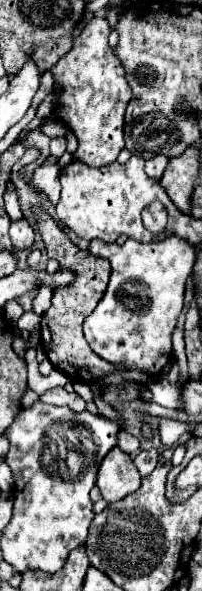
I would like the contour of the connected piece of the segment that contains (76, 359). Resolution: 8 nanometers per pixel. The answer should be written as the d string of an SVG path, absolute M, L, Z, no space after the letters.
M37 212L37 224L43 236L43 242L47 246L47 254L49 258L59 260L61 268L69 268L69 270L77 270L77 282L73 282L73 286L61 288L53 292L53 300L51 300L51 308L43 314L43 324L41 324L41 344L43 350L47 354L47 358L53 362L53 366L57 370L61 370L63 374L67 374L71 378L71 382L97 382L103 380L109 374L115 372L127 372L125 366L115 366L103 358L99 358L87 344L85 336L83 336L83 320L95 310L95 306L99 304L99 300L105 294L109 276L111 276L111 266L109 260L103 258L95 258L89 252L77 248L69 236L57 226L57 222L53 218L49 218L43 212Z

